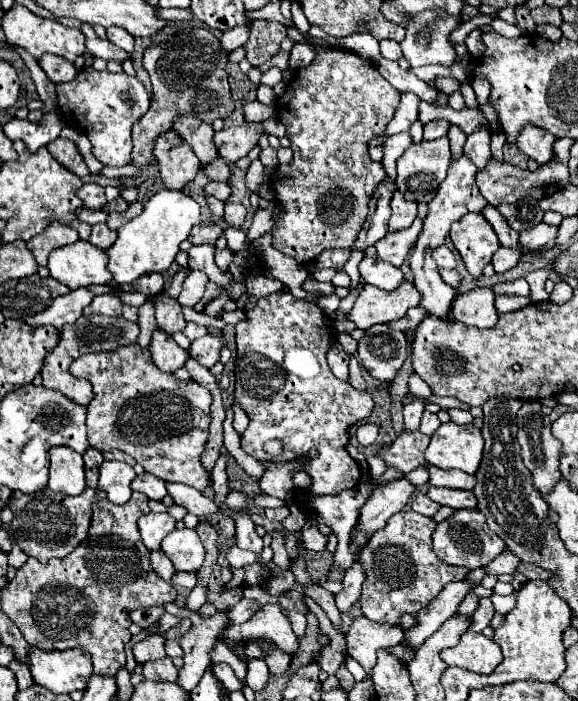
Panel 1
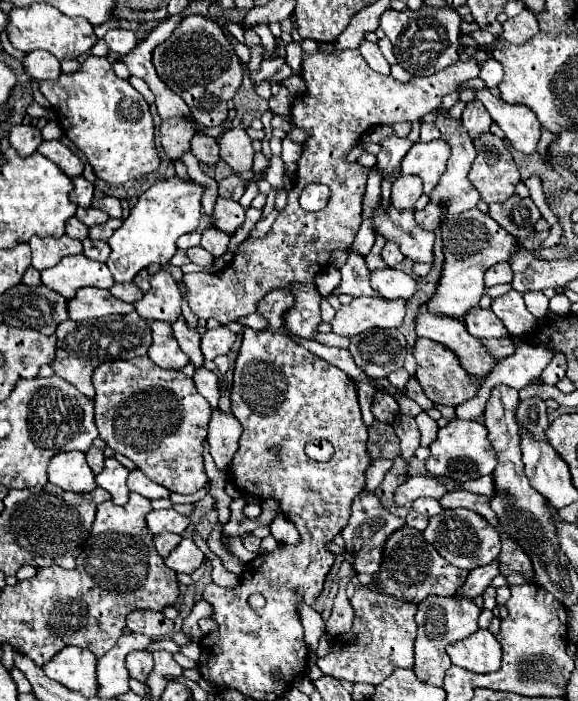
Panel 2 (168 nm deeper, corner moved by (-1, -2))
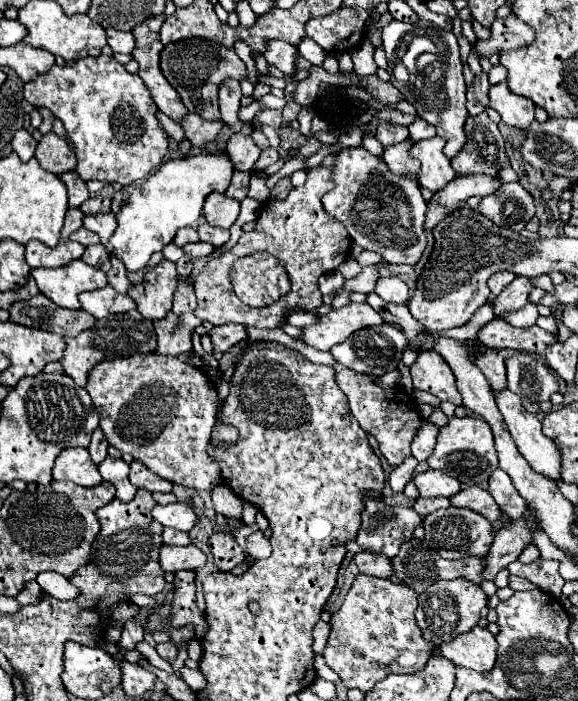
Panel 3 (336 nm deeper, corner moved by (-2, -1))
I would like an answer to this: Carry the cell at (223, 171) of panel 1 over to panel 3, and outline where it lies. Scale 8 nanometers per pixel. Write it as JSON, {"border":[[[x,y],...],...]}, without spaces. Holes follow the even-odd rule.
{"border":[[[188,114],[188,116],[182,120],[182,128],[184,128],[184,132],[186,132],[186,138],[188,138],[190,144],[196,146],[196,148],[204,148],[206,144],[214,142],[222,126],[224,126],[222,120],[210,122],[210,120],[200,118],[198,114]]]}

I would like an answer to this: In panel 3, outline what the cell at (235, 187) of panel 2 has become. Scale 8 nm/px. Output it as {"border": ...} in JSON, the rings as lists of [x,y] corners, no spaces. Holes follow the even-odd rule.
{"border":[[[236,170],[232,174],[232,182],[224,194],[228,198],[234,198],[234,200],[244,200],[248,194],[248,182],[250,182],[250,172],[238,172]]]}

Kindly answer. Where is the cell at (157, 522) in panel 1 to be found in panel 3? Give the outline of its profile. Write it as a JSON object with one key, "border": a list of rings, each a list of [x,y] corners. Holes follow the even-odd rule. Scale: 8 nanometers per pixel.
{"border":[[[174,502],[174,504],[168,504],[168,506],[154,506],[152,516],[162,526],[182,530],[182,532],[192,530],[194,520],[196,520],[196,512],[184,502]]]}

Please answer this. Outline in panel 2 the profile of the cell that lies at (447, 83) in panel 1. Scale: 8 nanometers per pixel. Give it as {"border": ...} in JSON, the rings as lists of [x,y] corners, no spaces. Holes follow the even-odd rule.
{"border":[[[479,89],[477,99],[485,105],[493,121],[501,127],[509,143],[521,153],[533,153],[539,143],[541,123],[535,113],[525,105],[511,105],[501,101],[501,97],[493,97],[489,89]]]}

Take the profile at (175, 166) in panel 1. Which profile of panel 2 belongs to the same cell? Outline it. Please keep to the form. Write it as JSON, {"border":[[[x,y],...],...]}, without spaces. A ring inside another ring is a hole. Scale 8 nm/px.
{"border":[[[171,117],[161,125],[161,145],[171,161],[189,151],[189,141],[195,135],[195,123],[185,117]]]}

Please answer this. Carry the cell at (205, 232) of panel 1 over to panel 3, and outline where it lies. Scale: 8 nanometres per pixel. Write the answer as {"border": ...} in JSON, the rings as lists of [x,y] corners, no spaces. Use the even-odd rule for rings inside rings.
{"border":[[[180,228],[176,232],[176,238],[174,238],[174,244],[176,246],[184,246],[188,242],[198,242],[198,234],[194,228]]]}

